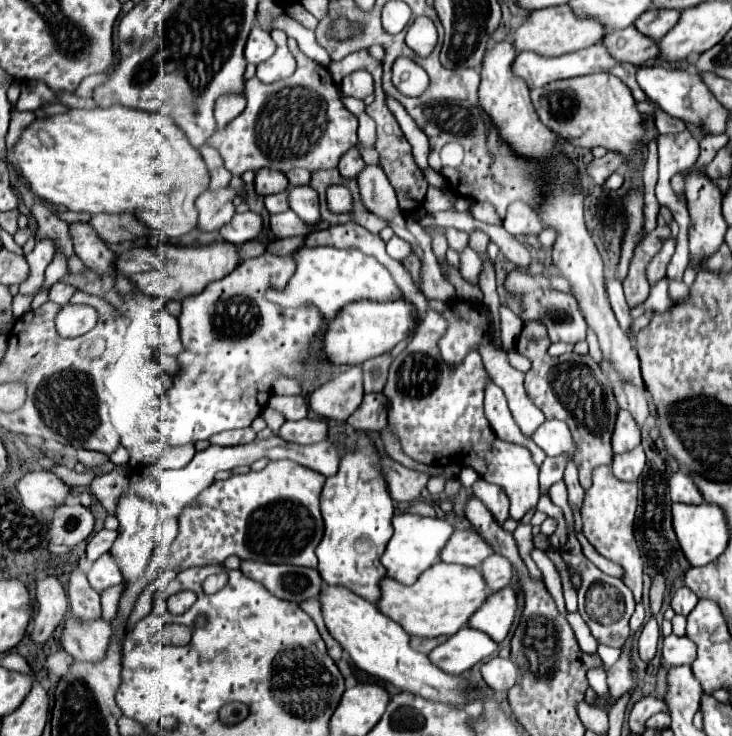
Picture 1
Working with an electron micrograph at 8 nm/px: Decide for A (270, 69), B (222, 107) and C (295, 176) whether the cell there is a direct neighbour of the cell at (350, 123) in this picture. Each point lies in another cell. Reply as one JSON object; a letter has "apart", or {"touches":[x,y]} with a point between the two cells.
{"A":{"touches":[288,76]},"B":{"touches":[239,113]},"C":{"touches":[298,167]}}

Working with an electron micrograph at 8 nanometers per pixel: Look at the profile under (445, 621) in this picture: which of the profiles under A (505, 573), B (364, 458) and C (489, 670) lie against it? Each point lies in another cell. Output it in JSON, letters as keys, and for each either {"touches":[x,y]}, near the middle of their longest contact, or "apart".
{"A":{"touches":[484,579]},"B":{"touches":[380,589]},"C":"apart"}

